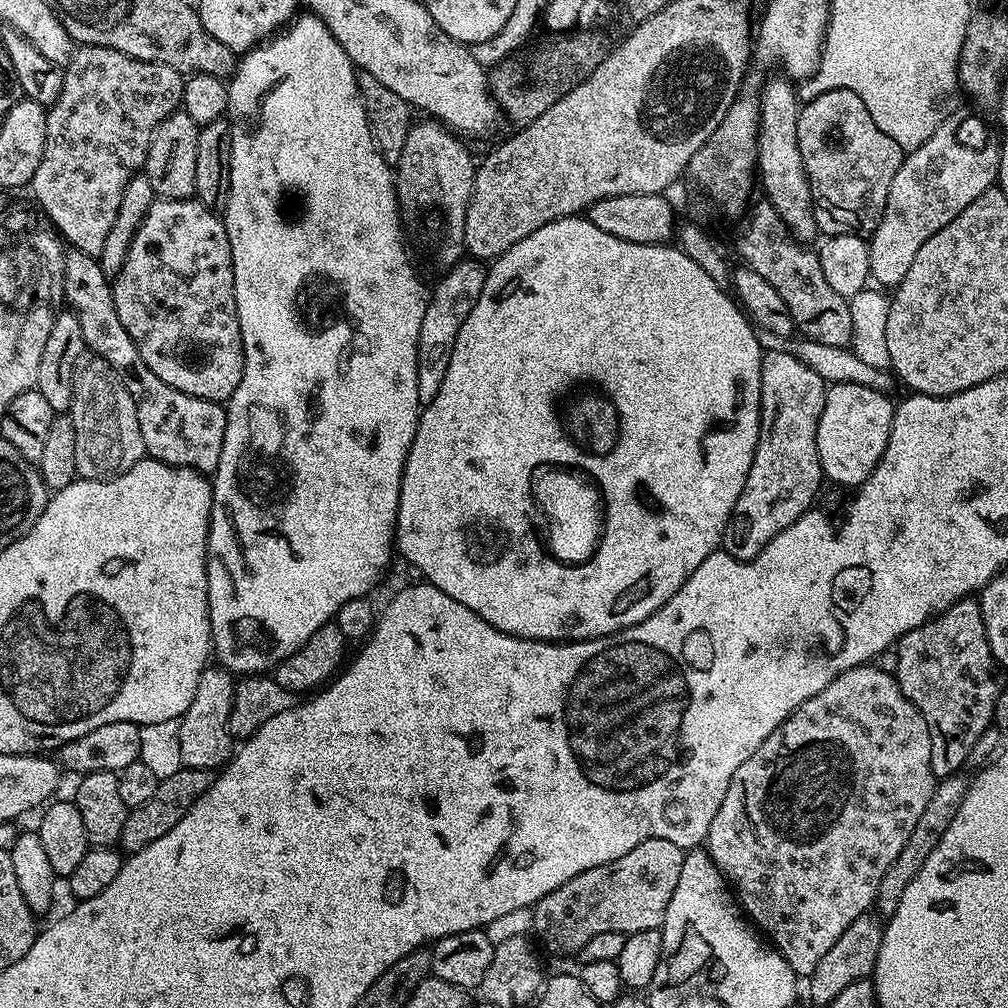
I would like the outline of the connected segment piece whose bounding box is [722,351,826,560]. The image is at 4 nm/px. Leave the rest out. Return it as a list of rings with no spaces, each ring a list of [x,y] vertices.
[[[765,351],[760,357],[760,433],[758,434],[758,442],[754,450],[754,462],[750,466],[750,474],[746,474],[746,486],[742,486],[742,494],[738,494],[738,502],[734,506],[732,516],[728,519],[728,525],[724,528],[724,538],[722,541],[723,551],[728,552],[734,558],[739,560],[753,560],[753,558],[762,551],[765,546],[778,534],[782,534],[782,530],[786,530],[794,522],[798,522],[798,518],[803,516],[805,512],[813,507],[812,499],[816,496],[816,491],[820,488],[820,480],[822,481],[822,473],[820,470],[820,459],[818,458],[818,446],[816,439],[818,438],[818,422],[822,414],[822,406],[824,405],[824,394],[826,391],[826,383],[822,377],[814,372],[806,363],[799,361],[798,358],[790,353],[784,352],[767,352]]]

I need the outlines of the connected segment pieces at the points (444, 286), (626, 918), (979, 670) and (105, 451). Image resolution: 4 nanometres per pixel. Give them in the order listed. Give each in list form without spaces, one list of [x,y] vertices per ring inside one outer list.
[[[461,258],[447,269],[448,272],[436,284],[436,289],[431,289],[428,305],[426,306],[426,318],[422,318],[422,330],[418,334],[418,398],[421,405],[426,405],[438,394],[438,386],[442,386],[442,378],[446,378],[446,366],[450,366],[450,354],[454,350],[454,338],[458,338],[458,330],[470,318],[470,310],[474,310],[474,302],[482,294],[482,286],[486,282],[488,273],[485,265],[479,260]]]
[[[650,838],[646,842],[638,842],[630,854],[622,854],[622,858],[614,858],[614,862],[606,862],[602,866],[594,866],[558,886],[558,890],[550,890],[546,898],[539,900],[532,908],[532,932],[535,939],[552,952],[561,952],[568,956],[578,954],[590,938],[607,932],[625,934],[659,929],[666,918],[666,906],[670,906],[670,897],[674,895],[674,886],[678,886],[678,878],[682,875],[682,862],[685,849],[674,846],[666,838]]]
[[[975,599],[952,604],[928,623],[897,640],[895,678],[902,694],[926,718],[930,730],[930,766],[937,778],[955,776],[964,768],[966,754],[987,727],[994,724],[996,700],[1001,685],[996,684],[998,665],[992,657],[986,626]]]
[[[87,350],[78,358],[78,362],[74,362],[74,398],[70,415],[74,422],[74,462],[79,479],[112,480],[145,459],[142,430],[138,430],[138,410],[134,398],[130,398],[130,390],[126,390],[122,378],[118,378],[110,362]]]

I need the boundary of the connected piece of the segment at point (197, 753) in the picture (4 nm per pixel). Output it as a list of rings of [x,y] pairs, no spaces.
[[[209,666],[204,669],[198,682],[198,690],[194,694],[194,702],[190,702],[186,714],[179,719],[183,767],[194,770],[219,770],[232,759],[234,737],[228,729],[228,719],[235,693],[234,676],[227,668]]]

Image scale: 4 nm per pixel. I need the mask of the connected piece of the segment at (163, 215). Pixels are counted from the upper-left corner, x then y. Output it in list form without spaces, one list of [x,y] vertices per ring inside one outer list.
[[[195,198],[190,200],[155,199],[138,230],[134,234],[134,242],[130,242],[130,254],[126,254],[126,262],[122,262],[122,270],[111,281],[114,306],[118,310],[118,318],[122,318],[122,326],[126,326],[126,334],[134,338],[134,346],[138,346],[138,354],[142,354],[142,362],[166,382],[174,390],[182,390],[182,394],[190,394],[194,398],[226,402],[238,390],[238,382],[242,382],[244,369],[244,347],[242,334],[238,326],[238,314],[234,302],[234,270],[232,269],[232,251],[226,234],[223,219],[213,209]]]

